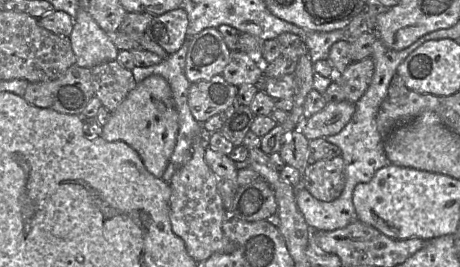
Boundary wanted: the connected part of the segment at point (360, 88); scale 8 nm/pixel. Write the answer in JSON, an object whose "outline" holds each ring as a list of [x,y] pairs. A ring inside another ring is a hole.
{"outline":[[[367,57],[361,61],[353,61],[342,74],[331,76],[345,92],[347,101],[355,103],[367,90],[374,74],[374,61]]]}

